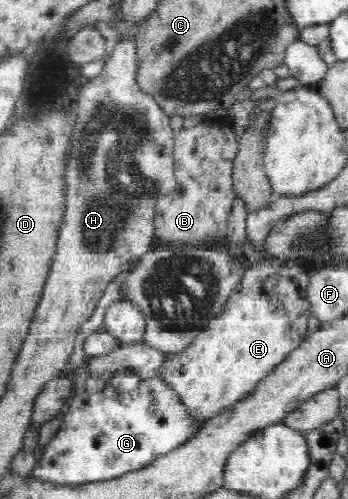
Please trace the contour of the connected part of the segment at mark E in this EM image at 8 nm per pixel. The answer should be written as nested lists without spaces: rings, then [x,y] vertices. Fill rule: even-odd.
[[[278,258],[257,261],[255,265],[249,265],[249,269],[244,272],[242,282],[234,289],[234,294],[230,296],[226,307],[223,311],[210,321],[206,329],[199,333],[197,338],[187,346],[184,350],[176,353],[167,353],[163,366],[159,368],[159,377],[164,380],[170,388],[175,390],[176,395],[181,400],[184,407],[188,410],[188,415],[196,420],[196,423],[203,424],[207,419],[213,419],[246,398],[251,391],[257,388],[257,385],[275,370],[275,366],[284,360],[295,348],[299,348],[299,344],[303,342],[303,338],[307,336],[307,322],[311,318],[310,306],[308,301],[307,286],[309,284],[309,274],[299,268],[299,264],[289,264],[287,261],[280,261]]]

